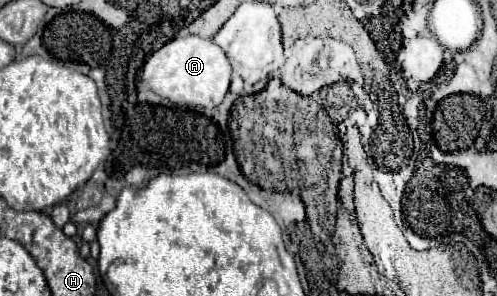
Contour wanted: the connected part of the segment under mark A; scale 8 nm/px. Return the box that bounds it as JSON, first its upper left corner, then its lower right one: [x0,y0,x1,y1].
[137,32,246,132]

